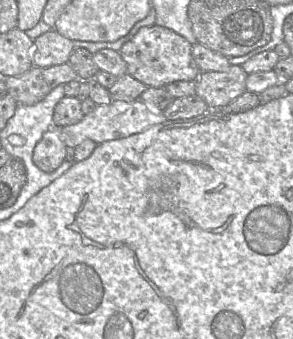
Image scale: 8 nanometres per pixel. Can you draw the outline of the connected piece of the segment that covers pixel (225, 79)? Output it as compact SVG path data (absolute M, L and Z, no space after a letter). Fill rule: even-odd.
M230 65L227 71L201 72L196 82L195 95L202 99L209 109L223 109L246 91L246 78L248 74L240 65Z

